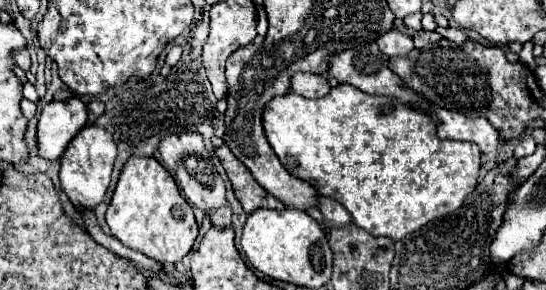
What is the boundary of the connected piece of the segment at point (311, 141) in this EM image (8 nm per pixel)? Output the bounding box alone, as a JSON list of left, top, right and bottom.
[264,84,480,242]

